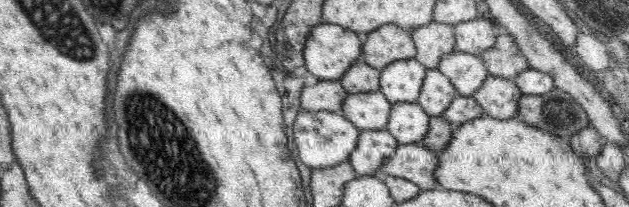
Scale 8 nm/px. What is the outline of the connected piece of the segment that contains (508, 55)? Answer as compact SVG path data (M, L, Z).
M511 34L497 36L493 47L480 53L480 58L489 74L510 80L530 67L528 59L522 54Z

